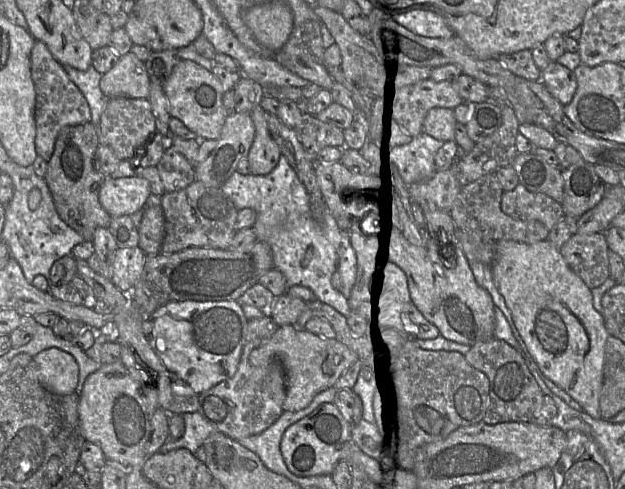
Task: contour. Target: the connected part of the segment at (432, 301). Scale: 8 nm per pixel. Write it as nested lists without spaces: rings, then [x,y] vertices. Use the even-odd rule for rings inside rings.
[[[401,226],[391,227],[388,236],[389,254],[401,264],[407,276],[413,303],[439,329],[442,337],[471,347],[494,337],[495,304],[490,293],[476,282],[460,242],[456,263],[440,256],[435,237],[431,236],[425,246],[413,245],[403,239]]]

